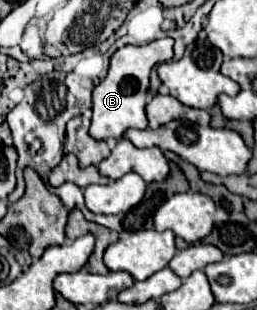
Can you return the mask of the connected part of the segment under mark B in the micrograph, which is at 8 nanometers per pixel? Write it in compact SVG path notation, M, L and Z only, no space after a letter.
M164 36L144 46L122 46L110 58L110 68L106 78L92 90L92 124L90 136L94 140L120 140L128 128L144 130L148 128L146 120L146 94L148 94L148 76L154 64L172 60L174 40Z

